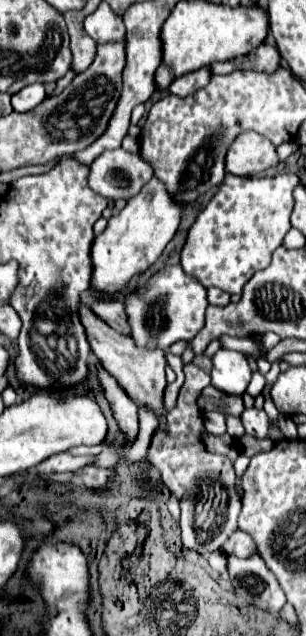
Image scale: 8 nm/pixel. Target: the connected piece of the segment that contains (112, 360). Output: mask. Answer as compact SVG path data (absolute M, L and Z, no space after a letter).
M80 303L78 305L78 317L80 323L86 329L86 337L90 343L92 353L98 357L102 367L118 381L118 385L138 403L138 405L148 405L156 413L160 413L160 427L164 429L164 409L162 409L162 393L166 387L166 353L162 349L146 349L138 347L132 337L124 337L116 333L112 327L108 327L88 305Z

